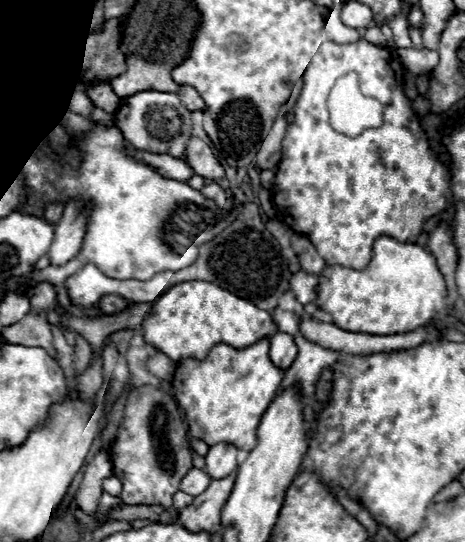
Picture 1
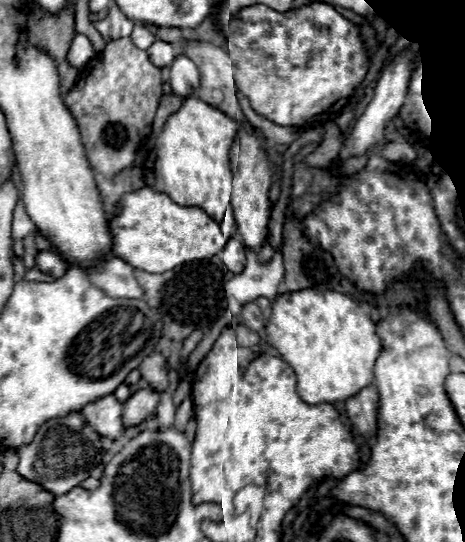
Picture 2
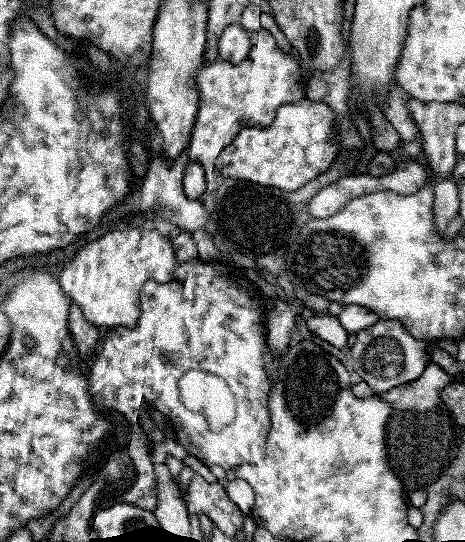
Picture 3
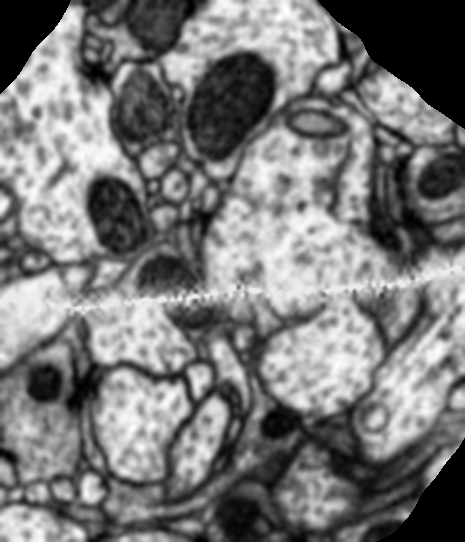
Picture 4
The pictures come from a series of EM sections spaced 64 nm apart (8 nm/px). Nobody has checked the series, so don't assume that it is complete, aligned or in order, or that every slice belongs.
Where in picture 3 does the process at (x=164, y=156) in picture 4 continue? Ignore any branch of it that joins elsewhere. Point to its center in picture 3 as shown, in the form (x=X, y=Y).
(x=355, y=319)

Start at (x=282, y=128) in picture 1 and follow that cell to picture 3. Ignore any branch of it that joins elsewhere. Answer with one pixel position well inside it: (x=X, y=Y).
(x=280, y=324)

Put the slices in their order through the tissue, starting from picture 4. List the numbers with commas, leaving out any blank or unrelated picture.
4, 2, 3, 1

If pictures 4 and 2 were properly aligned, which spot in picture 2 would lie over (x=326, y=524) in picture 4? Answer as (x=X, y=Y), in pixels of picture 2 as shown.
(x=417, y=200)

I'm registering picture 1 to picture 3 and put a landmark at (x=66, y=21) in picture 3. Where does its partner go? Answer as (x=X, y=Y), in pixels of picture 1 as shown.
(x=358, y=533)

